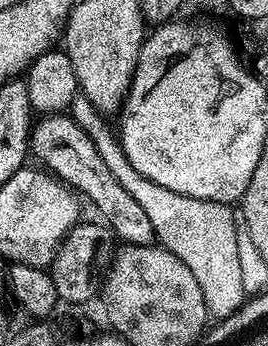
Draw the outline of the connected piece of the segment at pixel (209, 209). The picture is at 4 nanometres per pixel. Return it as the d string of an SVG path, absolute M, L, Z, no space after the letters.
M78 95L72 102L70 114L75 123L94 141L98 155L105 162L107 169L113 173L114 179L145 210L159 246L174 253L190 271L196 271L196 253L208 253L208 243L212 243L212 239L232 239L234 224L231 204L203 201L201 198L173 193L170 189L144 177L126 157L125 150L119 143L119 136L107 125L107 118L94 109L88 98Z

